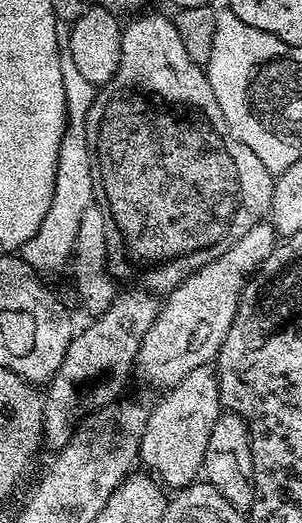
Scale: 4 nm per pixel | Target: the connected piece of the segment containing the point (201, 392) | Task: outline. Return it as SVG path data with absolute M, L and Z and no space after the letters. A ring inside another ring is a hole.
M202 365L197 371L189 371L181 383L160 397L163 398L147 415L147 426L139 444L139 461L147 464L146 468L168 490L178 491L186 489L200 476L205 443L209 443L209 431L213 431L213 423L221 412L219 379L211 365Z

